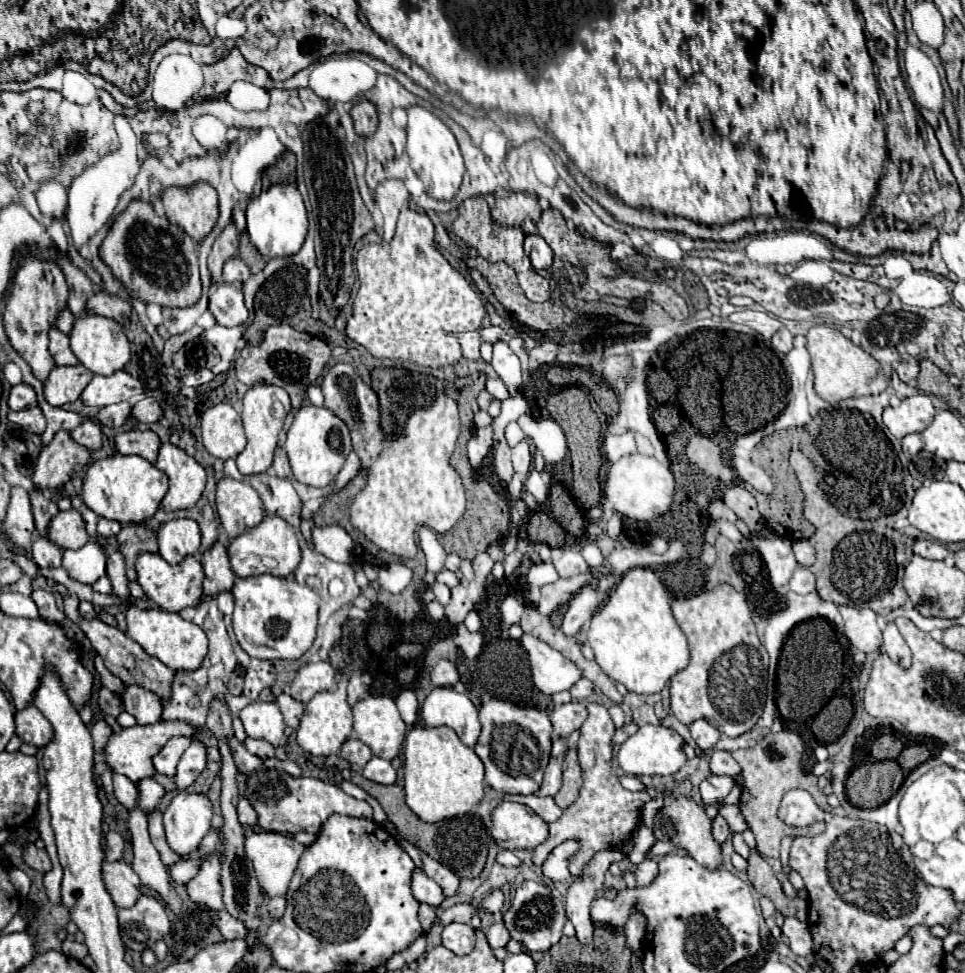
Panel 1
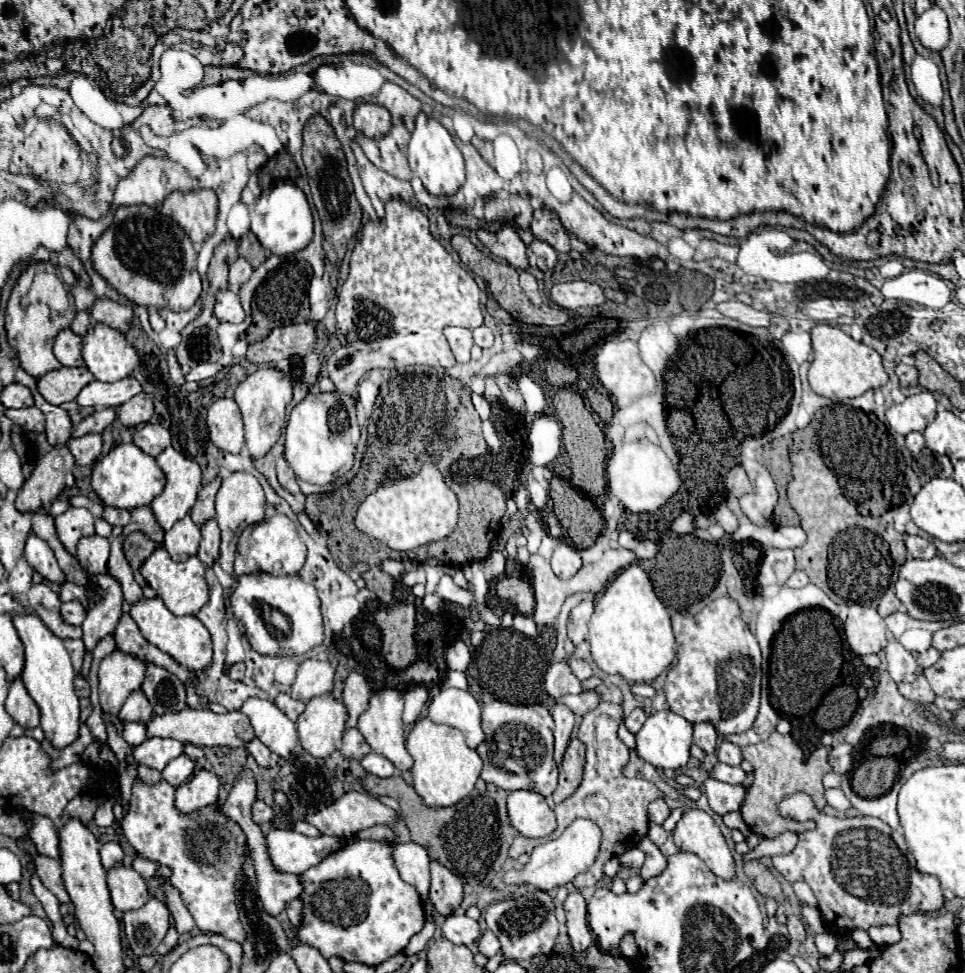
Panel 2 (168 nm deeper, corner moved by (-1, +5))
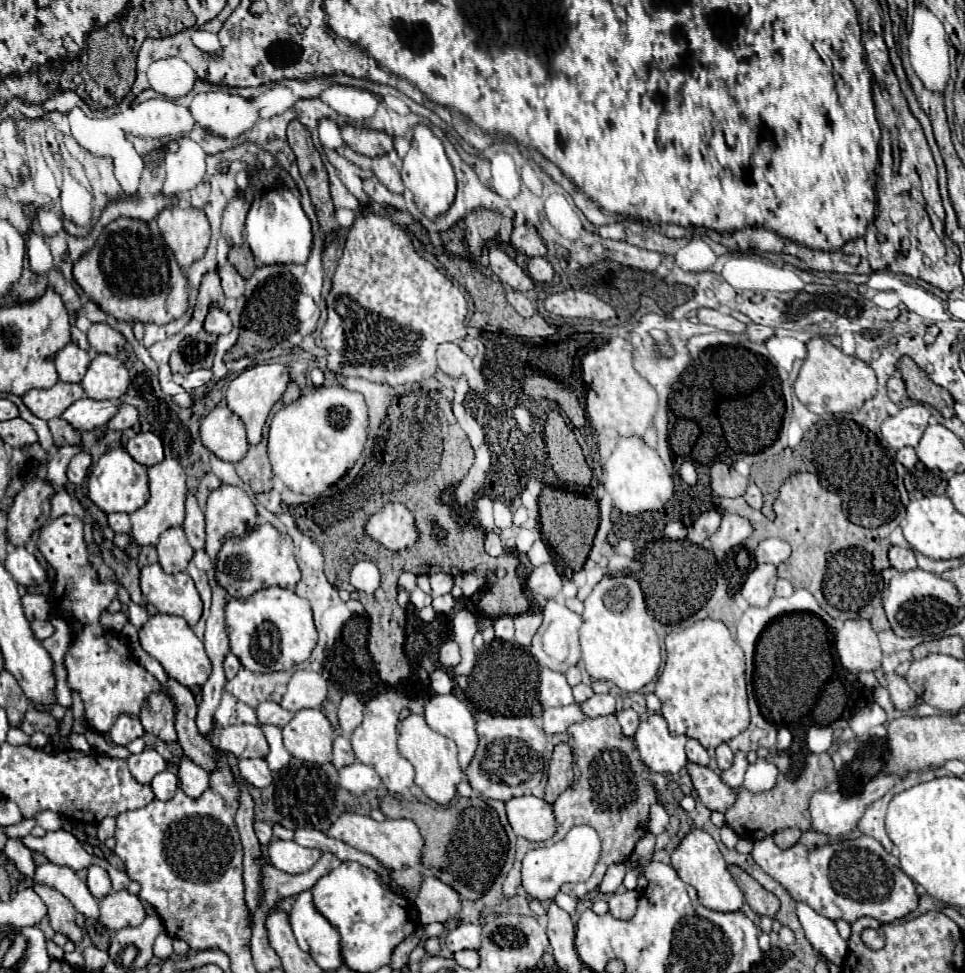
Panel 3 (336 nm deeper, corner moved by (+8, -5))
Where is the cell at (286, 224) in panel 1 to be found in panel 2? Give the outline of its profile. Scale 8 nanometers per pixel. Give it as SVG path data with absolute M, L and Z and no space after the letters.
M278 183L268 191L262 191L260 199L250 209L250 217L252 217L252 233L258 237L266 253L272 255L296 253L304 249L312 239L312 229L314 229L312 211L306 201L306 195L296 185Z

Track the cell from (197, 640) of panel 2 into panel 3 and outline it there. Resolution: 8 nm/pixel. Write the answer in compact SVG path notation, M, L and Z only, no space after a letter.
M157 613L155 617L149 617L149 621L139 629L139 641L141 647L161 663L165 673L179 681L185 687L201 687L209 675L211 675L211 661L205 653L203 641L193 633L193 629L187 625L183 617L177 615L163 615Z

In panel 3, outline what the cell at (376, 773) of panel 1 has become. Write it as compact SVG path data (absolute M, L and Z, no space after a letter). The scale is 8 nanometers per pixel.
M357 761L353 765L347 765L347 767L339 769L339 785L343 789L351 791L353 795L365 795L369 791L379 789L381 779L375 773L375 769Z

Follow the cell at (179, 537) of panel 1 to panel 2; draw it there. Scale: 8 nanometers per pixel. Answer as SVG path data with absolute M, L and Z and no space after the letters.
M190 515L176 521L176 525L172 525L172 529L168 529L164 535L164 547L174 561L184 561L196 555L198 543L200 527L190 519Z

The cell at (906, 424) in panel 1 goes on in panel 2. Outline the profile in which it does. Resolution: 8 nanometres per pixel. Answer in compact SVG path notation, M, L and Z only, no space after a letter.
M930 391L910 395L906 397L904 403L892 405L886 411L890 427L900 435L908 435L910 431L924 431L934 417L936 417L936 399Z

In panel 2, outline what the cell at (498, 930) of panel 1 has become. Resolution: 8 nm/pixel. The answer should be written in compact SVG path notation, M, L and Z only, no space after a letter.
M486 929L486 931L482 933L482 937L480 937L478 949L480 949L480 953L484 953L486 957L492 957L492 955L500 949L500 941L496 941L496 935L494 935L490 929Z

